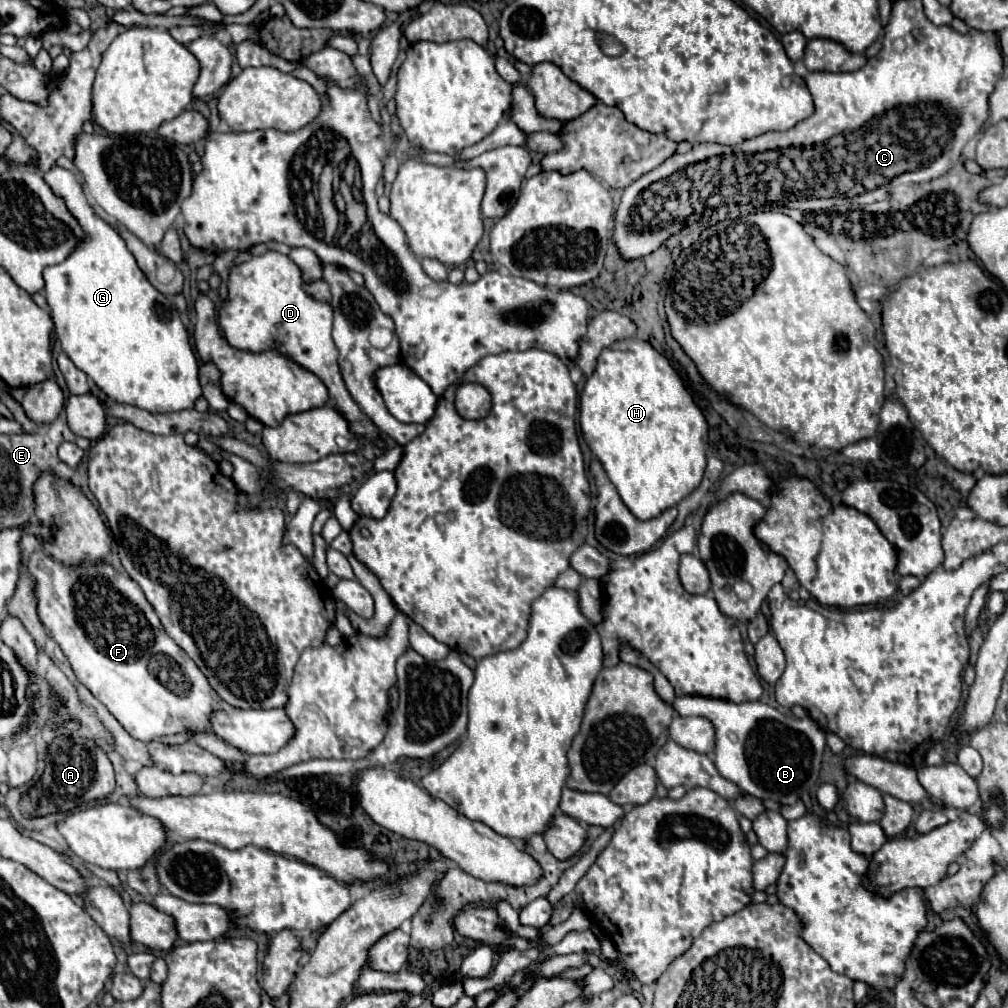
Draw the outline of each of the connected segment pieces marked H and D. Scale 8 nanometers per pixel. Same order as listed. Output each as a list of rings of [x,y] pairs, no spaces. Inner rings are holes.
[[[623,339],[601,353],[595,371],[587,377],[583,393],[579,395],[579,425],[593,455],[603,463],[623,503],[637,519],[653,519],[665,509],[675,507],[697,489],[703,479],[709,433],[707,421],[669,359],[653,349],[649,341]]]
[[[269,251],[259,257],[251,257],[249,261],[237,265],[229,273],[229,301],[223,303],[219,311],[219,325],[227,341],[243,351],[265,351],[273,345],[279,345],[281,353],[289,353],[293,361],[301,367],[317,373],[329,389],[331,403],[353,421],[353,433],[361,433],[361,437],[369,437],[377,445],[383,441],[377,435],[375,425],[365,417],[365,413],[351,399],[347,387],[341,383],[341,373],[337,365],[337,347],[331,339],[333,325],[333,309],[321,301],[313,301],[305,289],[299,267],[277,251]]]

